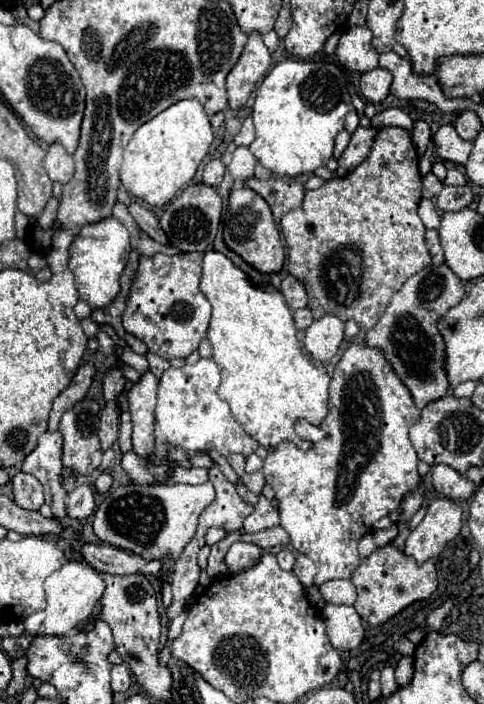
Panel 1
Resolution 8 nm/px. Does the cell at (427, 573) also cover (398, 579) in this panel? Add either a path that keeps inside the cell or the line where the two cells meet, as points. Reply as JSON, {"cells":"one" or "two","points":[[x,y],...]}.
{"cells":"one","points":[[413,578]]}

